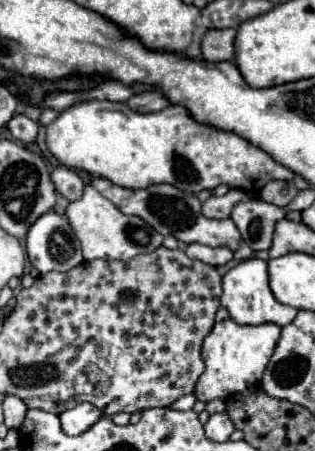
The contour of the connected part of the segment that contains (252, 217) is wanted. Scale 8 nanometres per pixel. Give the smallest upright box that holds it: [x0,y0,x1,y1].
[230,198,286,252]

